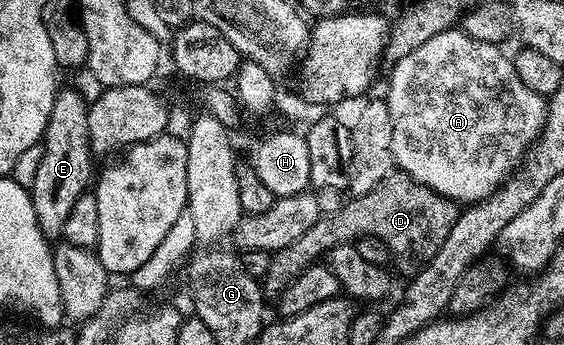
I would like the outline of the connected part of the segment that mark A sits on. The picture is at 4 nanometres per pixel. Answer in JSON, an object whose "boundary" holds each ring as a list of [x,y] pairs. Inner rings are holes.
{"boundary":[[[452,27],[441,34],[433,34],[429,42],[421,42],[413,54],[405,54],[401,62],[397,62],[389,70],[391,81],[387,84],[387,96],[385,103],[389,110],[389,118],[393,122],[393,138],[391,139],[391,153],[395,159],[395,168],[404,172],[405,175],[413,177],[417,182],[421,182],[429,190],[433,190],[438,196],[443,196],[446,200],[454,200],[460,206],[470,206],[478,204],[481,200],[487,200],[503,184],[503,181],[523,163],[523,158],[527,154],[527,149],[535,143],[535,139],[543,132],[543,127],[547,121],[548,101],[542,96],[538,96],[521,78],[517,78],[517,70],[510,55],[506,56],[502,52],[499,44],[481,42],[477,38],[469,38],[458,27]]]}

